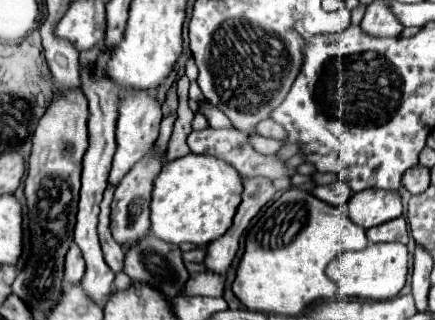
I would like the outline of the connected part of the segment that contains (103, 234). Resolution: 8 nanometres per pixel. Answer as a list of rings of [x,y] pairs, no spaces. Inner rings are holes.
[[[108,186],[108,190],[104,192],[104,200],[100,203],[97,232],[100,244],[102,244],[104,260],[106,260],[106,264],[110,266],[110,270],[112,270],[114,274],[118,274],[118,272],[124,270],[124,254],[126,254],[126,252],[122,250],[122,246],[118,246],[118,244],[114,242],[114,238],[112,238],[112,234],[110,234],[110,205],[113,201],[113,196],[114,190],[110,190],[110,186]]]

